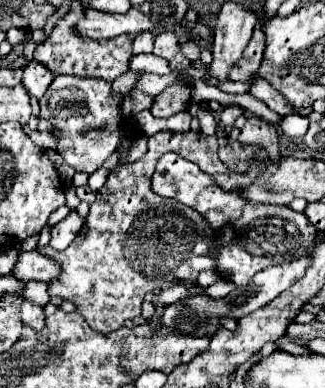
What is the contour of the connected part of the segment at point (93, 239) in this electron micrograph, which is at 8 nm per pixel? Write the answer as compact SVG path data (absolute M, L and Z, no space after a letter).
M160 131L148 137L148 153L140 161L132 165L118 163L108 173L106 185L96 191L84 227L68 249L56 251L50 245L36 247L36 251L54 259L62 267L60 275L48 283L48 293L74 303L88 325L100 333L116 331L124 327L124 321L140 317L146 293L162 291L174 279L194 283L200 271L216 269L216 257L210 255L212 245L224 247L234 241L234 229L230 225L212 233L208 221L198 215L198 211L152 191L150 181L156 161L166 151L174 151L184 159L194 161L228 191L234 187L248 187L248 183L252 183L266 167L264 161L250 157L248 173L236 173L218 159L216 145L210 145L210 137L194 131Z

